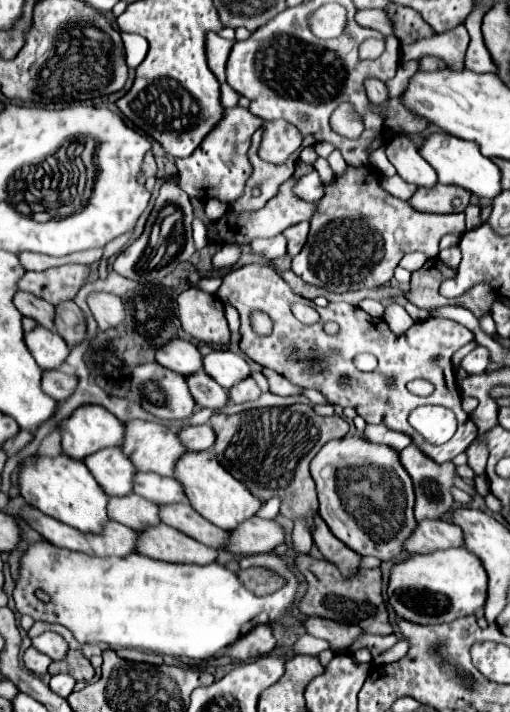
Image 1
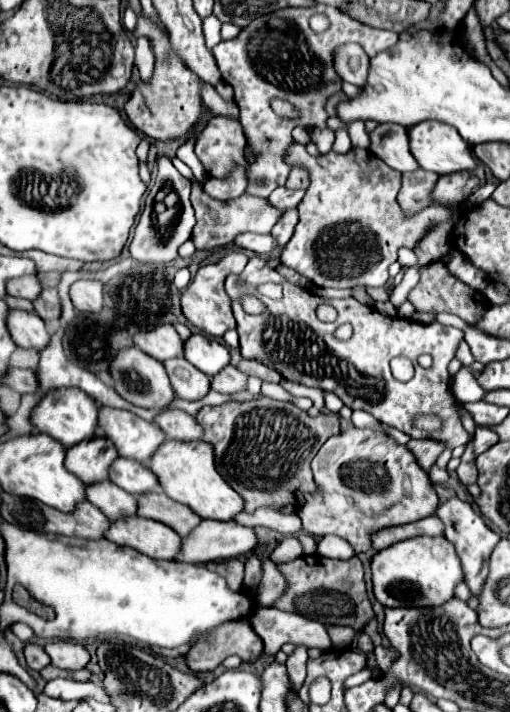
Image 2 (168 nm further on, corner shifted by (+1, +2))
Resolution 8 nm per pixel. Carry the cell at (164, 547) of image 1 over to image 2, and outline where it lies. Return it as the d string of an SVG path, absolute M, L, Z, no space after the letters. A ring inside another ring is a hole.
M139 515L113 521L113 527L105 533L105 539L145 553L151 559L173 559L181 547L181 537L171 531L171 527Z

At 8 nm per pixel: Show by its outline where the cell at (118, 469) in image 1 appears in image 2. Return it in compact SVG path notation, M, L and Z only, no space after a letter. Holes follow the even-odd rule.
M93 437L77 447L69 447L65 455L65 467L73 471L83 483L93 485L109 479L109 465L117 457L111 439Z

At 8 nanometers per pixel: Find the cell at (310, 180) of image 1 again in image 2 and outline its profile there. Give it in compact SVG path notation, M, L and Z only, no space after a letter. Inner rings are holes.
M277 187L269 197L267 201L273 203L273 207L281 207L281 209L291 209L291 207L297 207L299 201L303 199L305 191L291 191L287 187Z

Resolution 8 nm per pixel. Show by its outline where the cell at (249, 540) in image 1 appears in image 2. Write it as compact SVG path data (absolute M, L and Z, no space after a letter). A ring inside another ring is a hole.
M203 519L193 535L187 535L181 543L181 551L173 561L209 563L225 561L235 555L249 553L257 545L257 537L251 527L241 527L235 521L209 521Z

